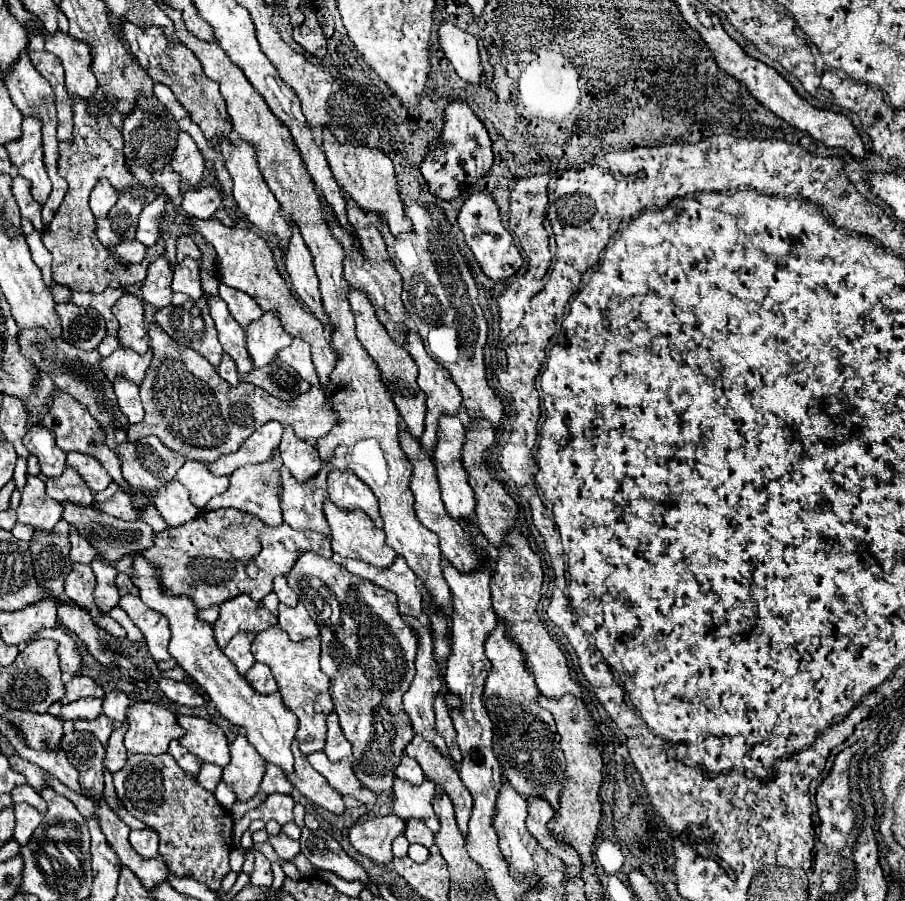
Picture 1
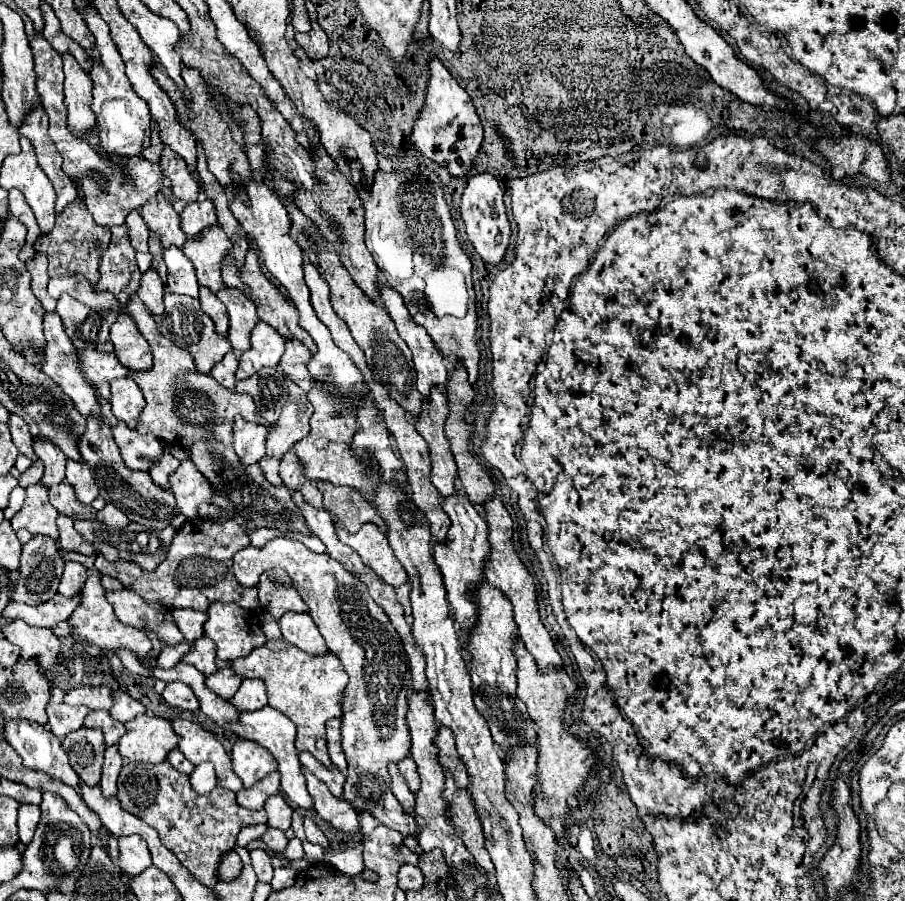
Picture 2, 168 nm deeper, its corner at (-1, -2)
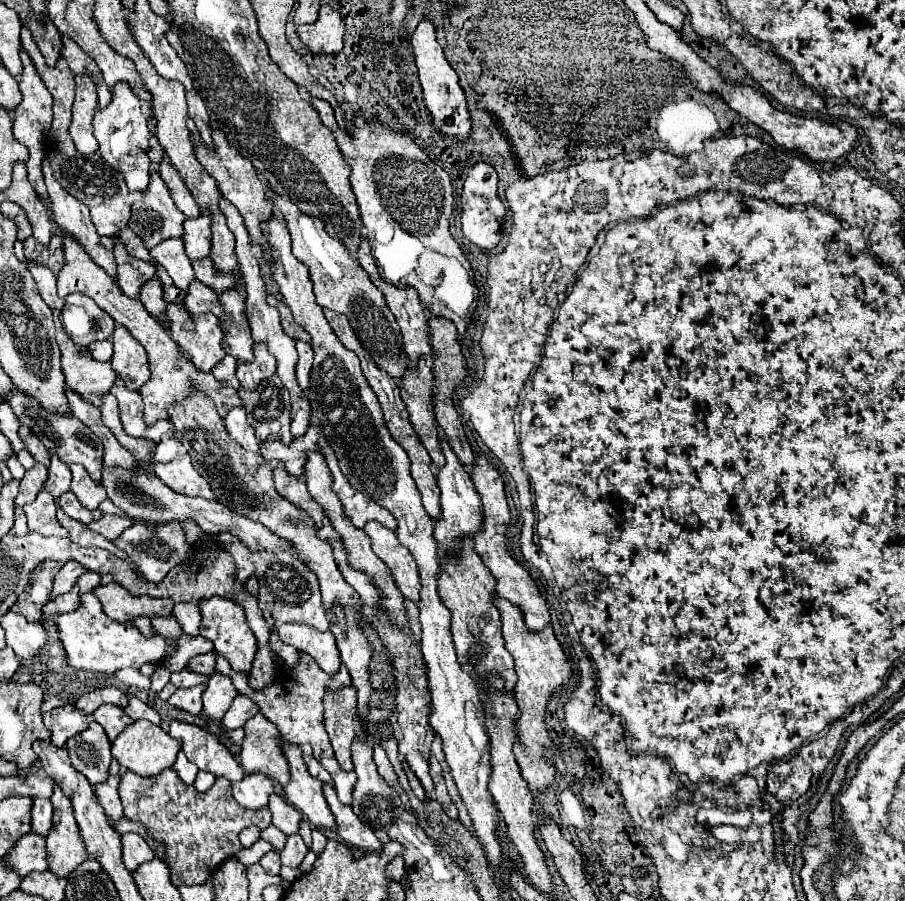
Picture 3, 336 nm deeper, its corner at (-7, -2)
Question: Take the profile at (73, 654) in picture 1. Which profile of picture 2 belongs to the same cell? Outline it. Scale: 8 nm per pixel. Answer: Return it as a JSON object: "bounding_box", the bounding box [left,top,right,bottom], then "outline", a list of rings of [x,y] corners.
{"bounding_box":[1,621,59,667],"outline":[[[21,621],[1,627],[5,639],[21,649],[21,659],[37,659],[41,667],[51,667],[57,663],[59,641],[51,629],[35,629]]]}

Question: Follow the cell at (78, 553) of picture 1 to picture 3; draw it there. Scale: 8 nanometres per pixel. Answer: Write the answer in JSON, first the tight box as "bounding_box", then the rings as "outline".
{"bounding_box":[57,509,119,555],"outline":[[[57,509],[57,519],[59,519],[61,527],[65,527],[65,529],[69,531],[69,539],[71,539],[73,543],[77,543],[77,545],[81,545],[81,547],[101,547],[101,549],[111,551],[113,555],[119,553],[119,549],[117,549],[111,541],[103,539],[103,535],[91,531],[87,525],[83,525],[83,523],[79,523],[79,521],[73,521],[73,519],[67,517],[61,509]]]}

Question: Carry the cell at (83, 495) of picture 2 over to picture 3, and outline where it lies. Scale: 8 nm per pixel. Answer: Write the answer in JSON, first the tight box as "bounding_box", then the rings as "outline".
{"bounding_box":[71,465,107,509],"outline":[[[71,465],[71,473],[73,473],[71,491],[77,495],[81,505],[87,507],[87,509],[97,509],[99,503],[107,499],[107,493],[103,491],[103,485],[93,481],[89,477],[89,473],[79,465]]]}

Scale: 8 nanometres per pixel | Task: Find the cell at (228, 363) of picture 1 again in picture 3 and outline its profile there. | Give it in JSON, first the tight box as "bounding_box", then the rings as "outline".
{"bounding_box":[211,355,239,389],"outline":[[[227,355],[225,359],[221,359],[217,363],[215,369],[211,369],[211,373],[223,383],[223,385],[229,385],[233,389],[239,389],[239,381],[235,379],[235,369],[237,369],[237,359]]]}

